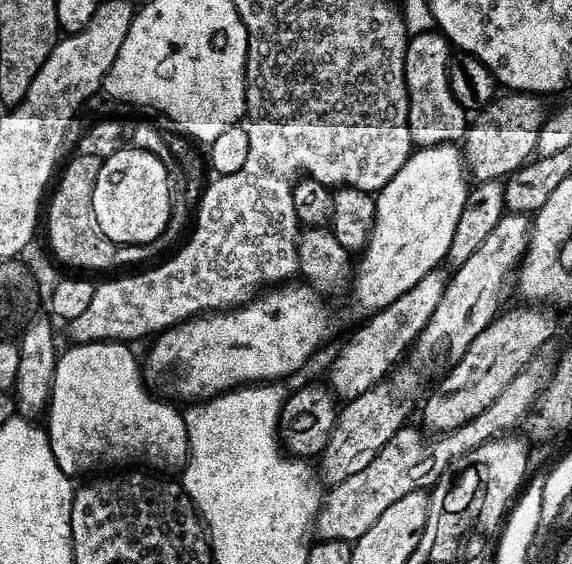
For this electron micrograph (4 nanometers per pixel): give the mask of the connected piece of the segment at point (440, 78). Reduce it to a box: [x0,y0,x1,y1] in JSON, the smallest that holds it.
[405,33,469,146]

